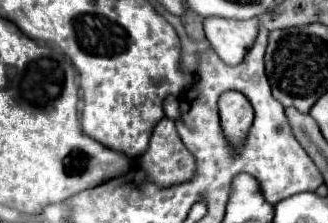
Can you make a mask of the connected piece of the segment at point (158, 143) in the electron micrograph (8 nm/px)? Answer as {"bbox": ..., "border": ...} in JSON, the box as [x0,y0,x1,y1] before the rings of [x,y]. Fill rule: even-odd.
{"bbox":[141,118,195,186],"border":[[[161,118],[153,128],[147,152],[141,156],[141,166],[147,176],[159,186],[179,184],[189,180],[195,170],[195,160],[179,140],[171,118]]]}

